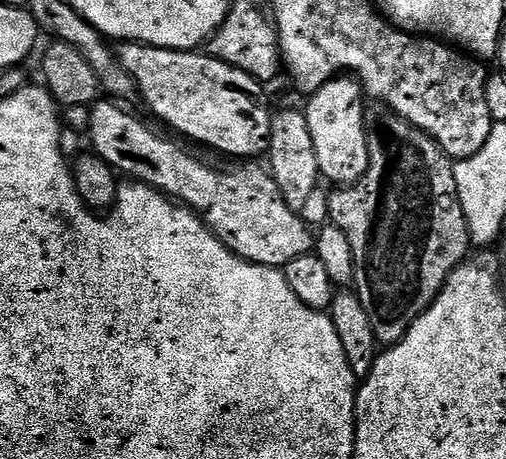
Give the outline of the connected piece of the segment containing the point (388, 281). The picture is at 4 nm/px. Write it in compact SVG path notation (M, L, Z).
M370 105L365 108L364 118L366 121L366 144L368 145L368 173L360 177L360 181L349 185L339 186L330 195L330 219L329 222L335 227L344 229L348 237L348 245L352 245L352 257L354 258L354 282L352 290L357 295L360 305L364 305L364 313L368 313L368 321L372 321L372 333L376 333L379 344L393 345L406 336L406 330L421 317L432 305L432 301L442 286L446 284L446 279L461 263L467 262L469 251L472 251L468 225L464 217L464 209L460 209L460 201L456 193L456 177L454 176L454 163L450 156L445 155L438 148L438 143L425 135L420 129L416 129L404 117L400 117L395 111L390 110L385 105Z

